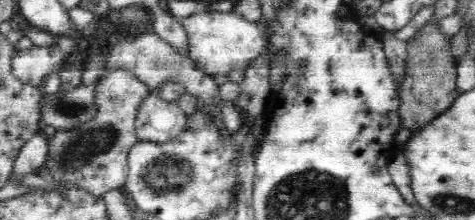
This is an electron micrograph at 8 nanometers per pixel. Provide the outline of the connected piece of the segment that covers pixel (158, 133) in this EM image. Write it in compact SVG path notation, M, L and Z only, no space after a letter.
M150 93L136 112L136 134L140 141L165 143L184 129L187 116L175 103Z

